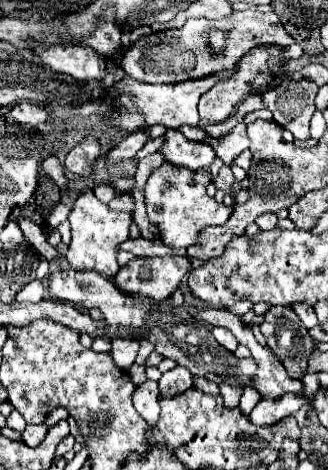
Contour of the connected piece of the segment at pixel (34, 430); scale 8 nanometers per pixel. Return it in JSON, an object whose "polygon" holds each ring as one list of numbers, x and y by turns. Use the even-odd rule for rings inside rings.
{"polygon":[[27,424,23,430,23,442,27,446,39,446,47,434,47,426,45,424]]}

